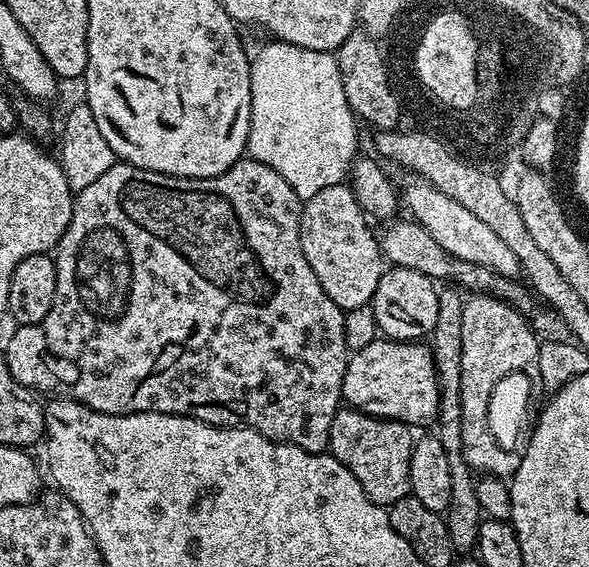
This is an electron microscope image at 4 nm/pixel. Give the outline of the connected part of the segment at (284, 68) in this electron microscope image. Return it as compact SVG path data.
M276 39L270 40L270 42L270 45L263 46L257 54L255 52L252 54L251 64L249 66L249 78L251 79L251 119L249 120L247 153L252 160L263 163L267 167L271 167L271 171L283 175L283 179L287 179L287 183L291 183L291 191L295 191L295 195L304 202L307 199L311 199L311 195L316 195L317 192L323 191L323 187L340 185L350 176L353 162L358 156L357 125L359 126L359 121L353 109L347 103L347 95L343 91L343 79L339 75L337 59L333 53L311 51L307 47L295 47L291 43Z

